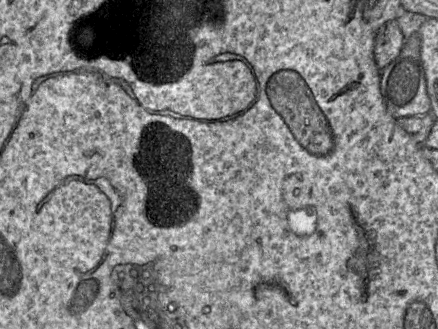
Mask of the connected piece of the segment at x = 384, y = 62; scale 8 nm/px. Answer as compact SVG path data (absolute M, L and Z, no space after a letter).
M396 19L386 22L378 29L375 35L373 53L380 71L397 58L404 41L405 38Z

